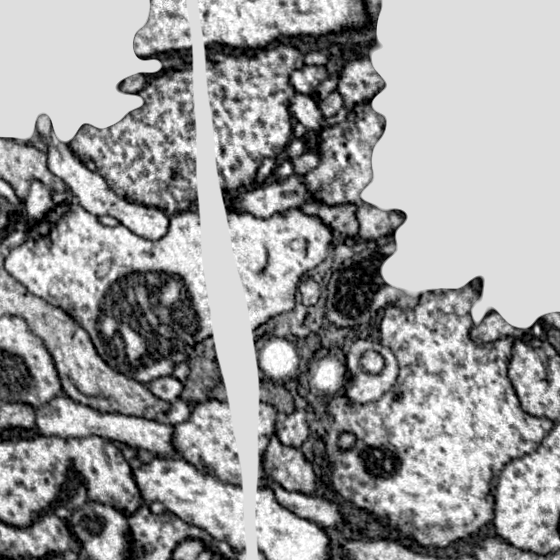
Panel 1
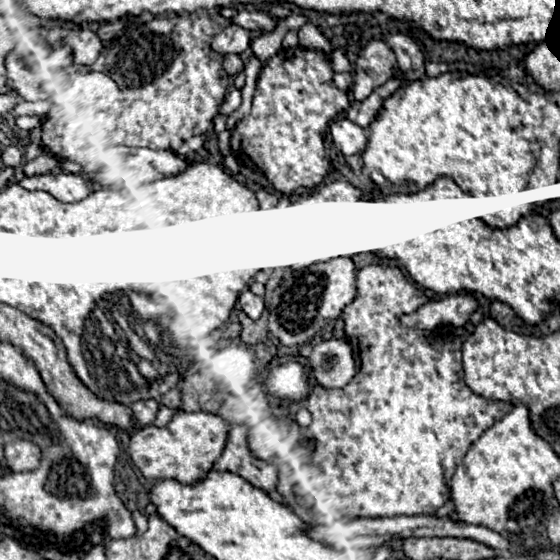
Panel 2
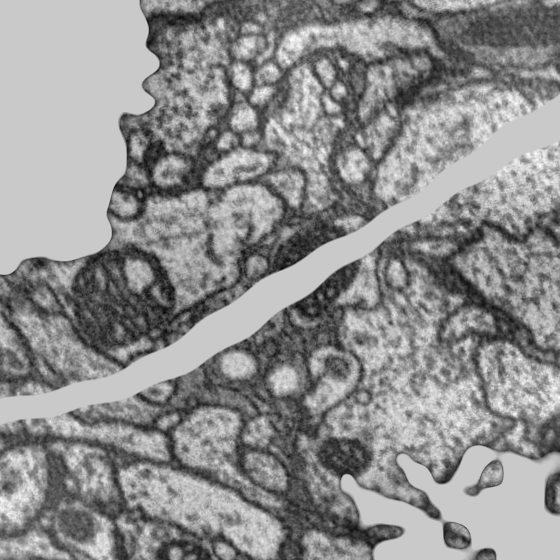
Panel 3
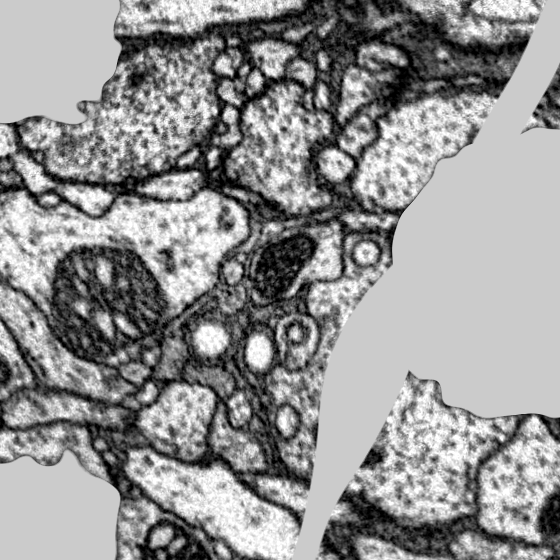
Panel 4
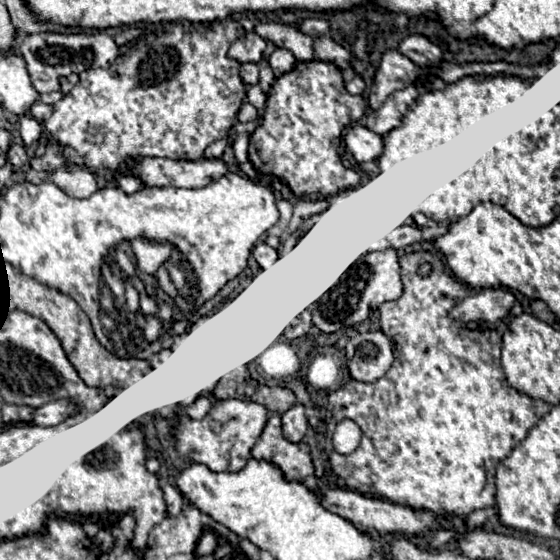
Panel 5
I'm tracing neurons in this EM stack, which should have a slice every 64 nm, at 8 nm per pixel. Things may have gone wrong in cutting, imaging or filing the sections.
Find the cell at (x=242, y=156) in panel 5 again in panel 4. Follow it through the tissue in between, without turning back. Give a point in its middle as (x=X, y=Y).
(x=214, y=156)

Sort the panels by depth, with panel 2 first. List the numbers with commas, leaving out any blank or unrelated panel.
2, 5, 4, 1, 3

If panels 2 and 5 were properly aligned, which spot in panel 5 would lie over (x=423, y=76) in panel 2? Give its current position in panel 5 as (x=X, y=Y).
(x=439, y=80)

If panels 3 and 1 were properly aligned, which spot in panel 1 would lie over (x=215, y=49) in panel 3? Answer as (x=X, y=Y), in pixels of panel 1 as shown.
(x=278, y=77)

